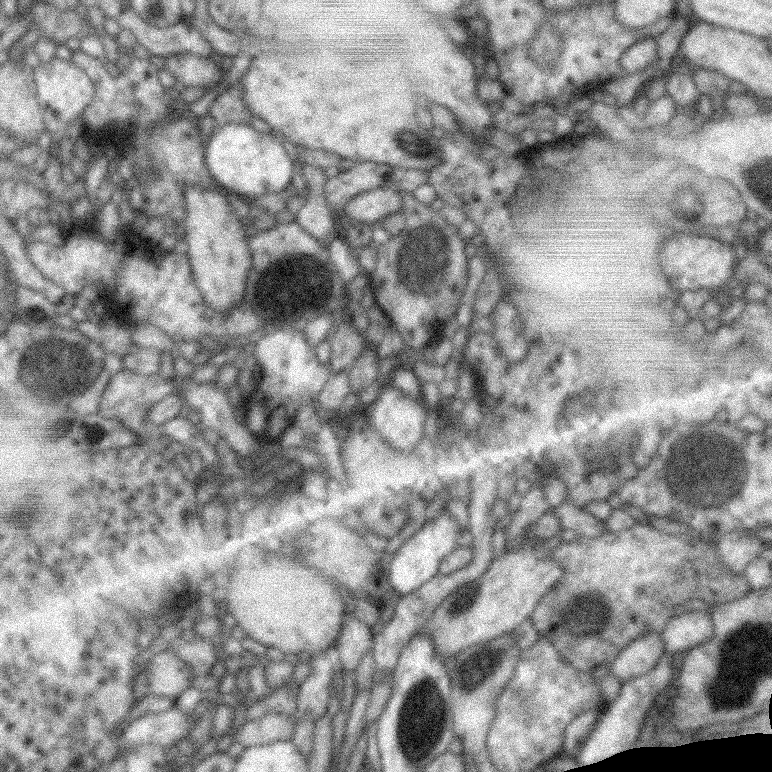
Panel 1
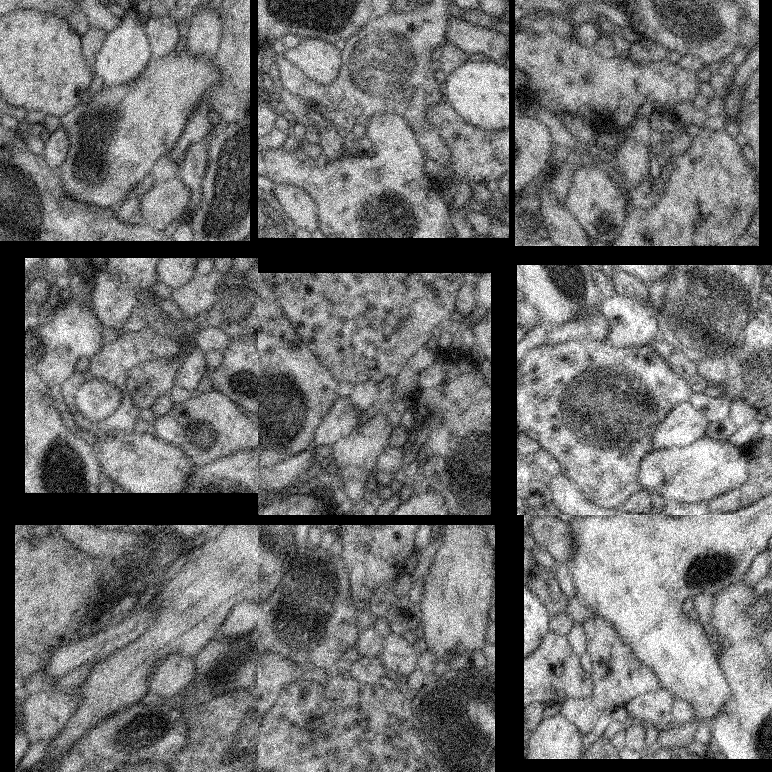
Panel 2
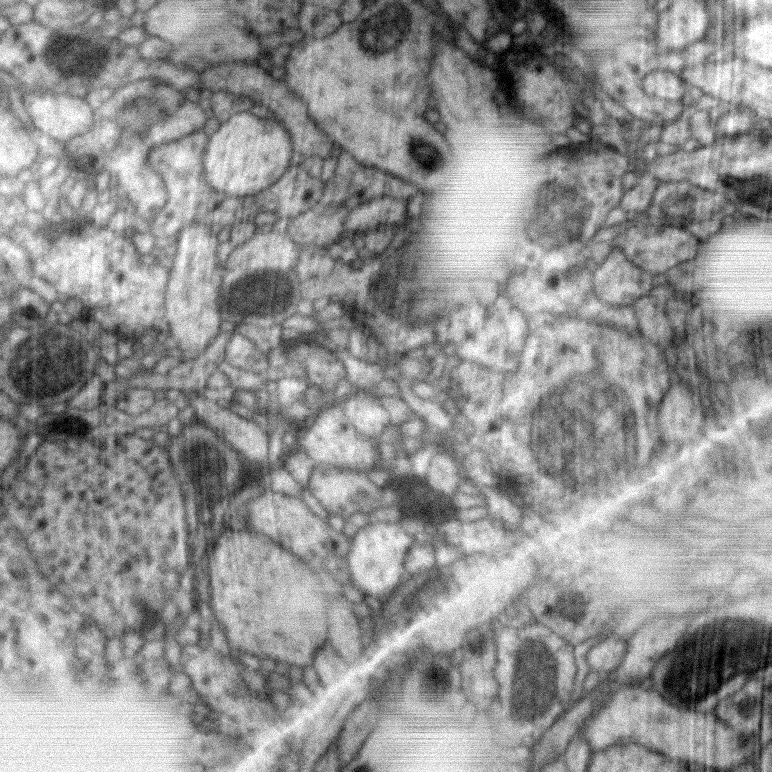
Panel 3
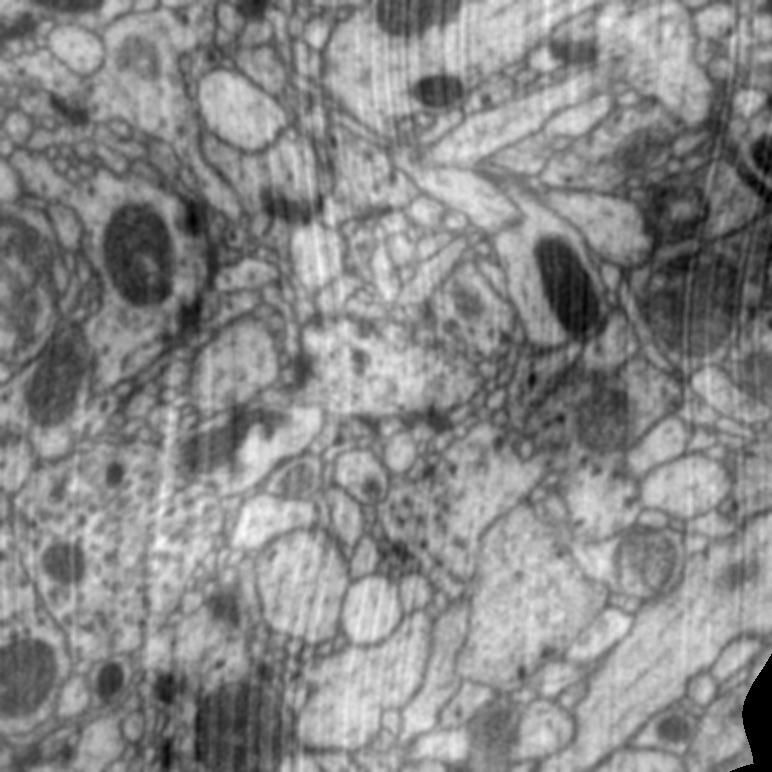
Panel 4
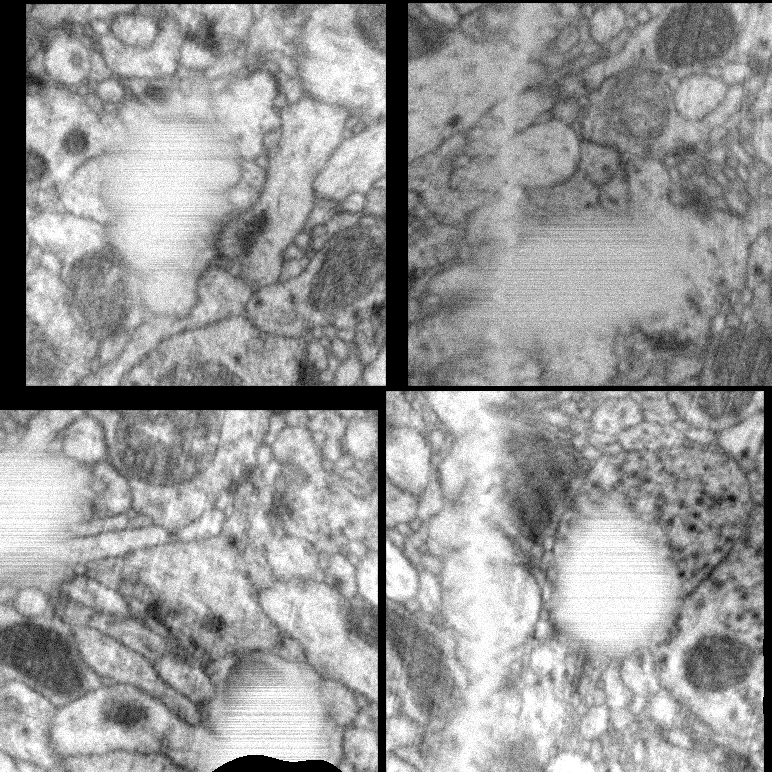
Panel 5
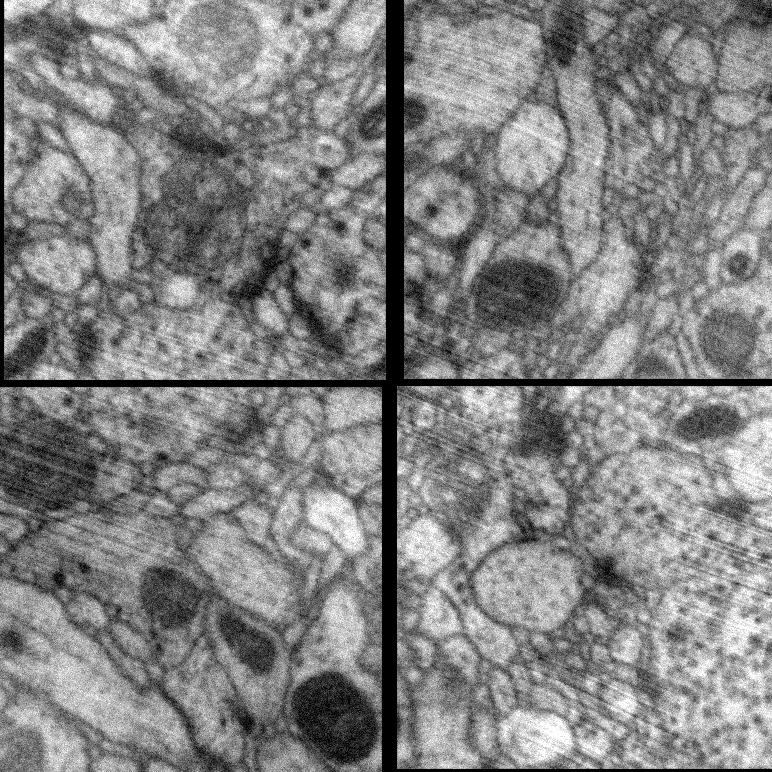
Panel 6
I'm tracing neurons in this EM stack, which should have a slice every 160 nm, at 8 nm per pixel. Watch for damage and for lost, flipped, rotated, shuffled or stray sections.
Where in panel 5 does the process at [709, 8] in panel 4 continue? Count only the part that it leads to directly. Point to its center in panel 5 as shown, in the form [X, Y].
[136, 29]

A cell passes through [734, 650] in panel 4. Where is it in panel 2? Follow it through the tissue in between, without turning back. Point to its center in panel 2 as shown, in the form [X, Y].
[245, 617]

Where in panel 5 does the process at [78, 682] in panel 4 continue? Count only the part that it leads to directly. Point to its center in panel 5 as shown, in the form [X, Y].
[637, 671]

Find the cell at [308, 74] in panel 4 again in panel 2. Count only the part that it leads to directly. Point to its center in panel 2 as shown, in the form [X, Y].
[552, 533]

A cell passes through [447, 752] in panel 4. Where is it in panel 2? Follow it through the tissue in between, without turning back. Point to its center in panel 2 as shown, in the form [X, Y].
[166, 201]

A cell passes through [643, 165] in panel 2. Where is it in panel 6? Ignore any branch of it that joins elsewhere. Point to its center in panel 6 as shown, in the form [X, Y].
[352, 404]

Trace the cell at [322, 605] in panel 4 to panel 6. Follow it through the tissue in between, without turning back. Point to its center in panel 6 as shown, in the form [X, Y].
[528, 588]

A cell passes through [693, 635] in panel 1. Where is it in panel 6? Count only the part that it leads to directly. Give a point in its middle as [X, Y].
[85, 610]

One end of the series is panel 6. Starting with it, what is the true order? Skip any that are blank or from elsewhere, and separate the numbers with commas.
6, 1, 3, 5, 2, 4

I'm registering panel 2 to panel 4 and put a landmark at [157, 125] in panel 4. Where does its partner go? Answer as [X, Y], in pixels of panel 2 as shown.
[399, 116]

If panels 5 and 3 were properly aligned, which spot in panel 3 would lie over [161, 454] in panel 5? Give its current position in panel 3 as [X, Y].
[589, 455]

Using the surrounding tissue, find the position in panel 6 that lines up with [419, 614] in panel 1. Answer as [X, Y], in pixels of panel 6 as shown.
[350, 598]

